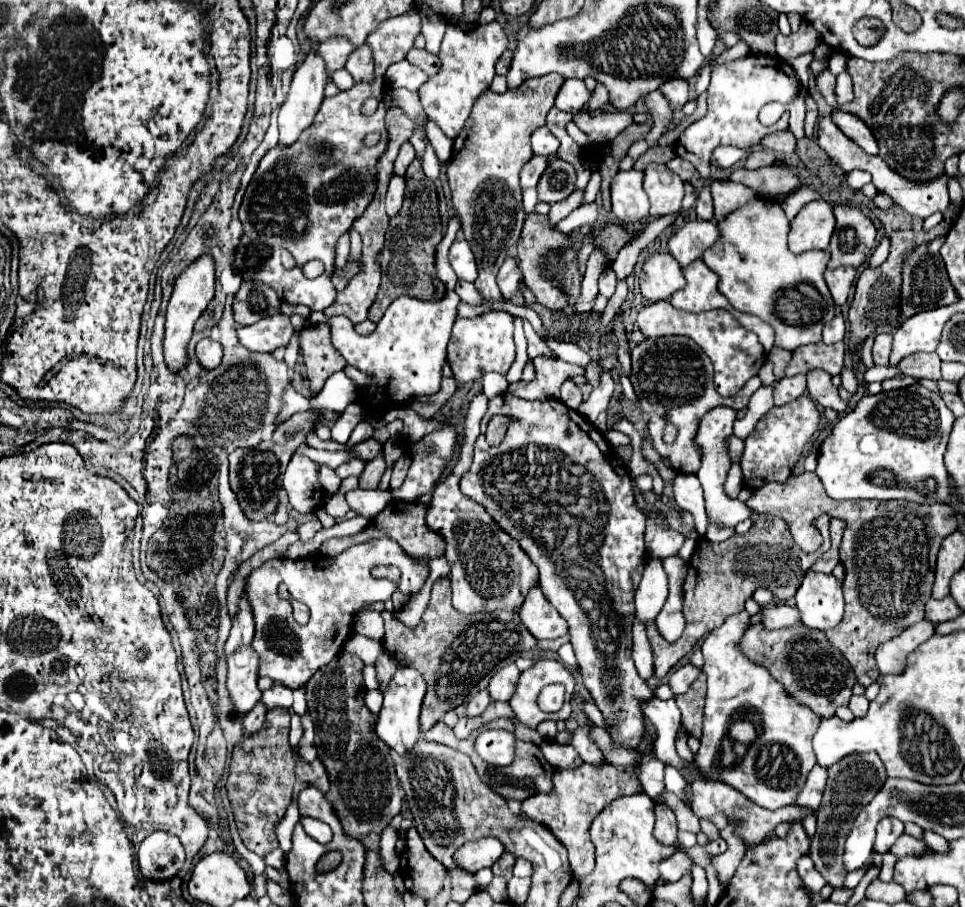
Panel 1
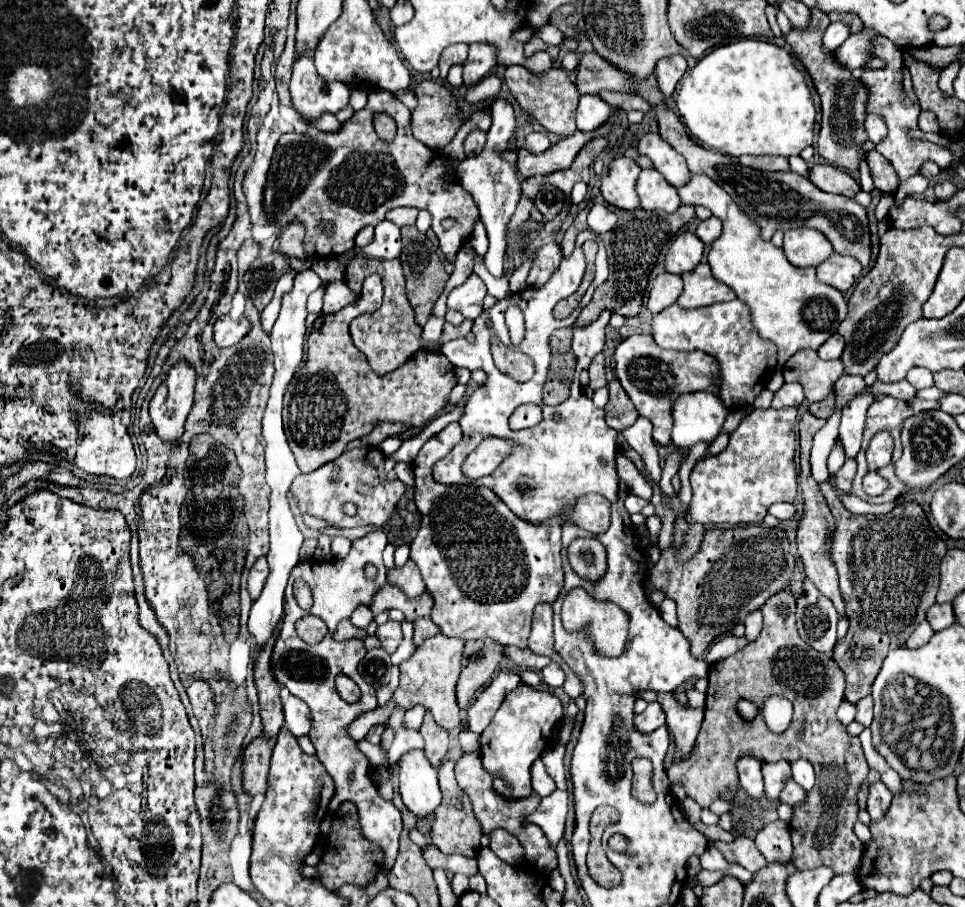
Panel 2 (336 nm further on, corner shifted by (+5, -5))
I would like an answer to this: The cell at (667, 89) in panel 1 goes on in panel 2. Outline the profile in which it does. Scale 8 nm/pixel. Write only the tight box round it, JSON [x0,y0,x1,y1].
[656,54,686,98]

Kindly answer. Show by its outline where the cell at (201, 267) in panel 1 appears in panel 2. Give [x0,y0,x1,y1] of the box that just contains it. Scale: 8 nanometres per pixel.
[150,358,198,442]

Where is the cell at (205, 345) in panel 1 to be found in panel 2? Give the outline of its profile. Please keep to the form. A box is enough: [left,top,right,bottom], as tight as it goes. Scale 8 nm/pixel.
[214,316,250,348]

